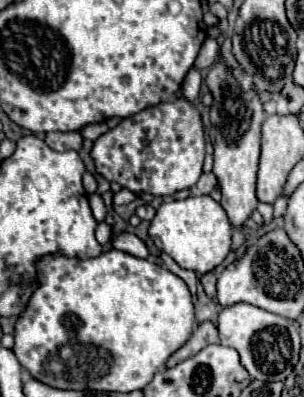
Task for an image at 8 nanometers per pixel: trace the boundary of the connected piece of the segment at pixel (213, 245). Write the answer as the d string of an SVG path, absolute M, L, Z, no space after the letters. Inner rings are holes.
M189 196L185 200L163 202L151 220L149 236L153 244L169 254L181 268L195 270L197 274L211 272L231 250L231 222L221 204L211 196Z

